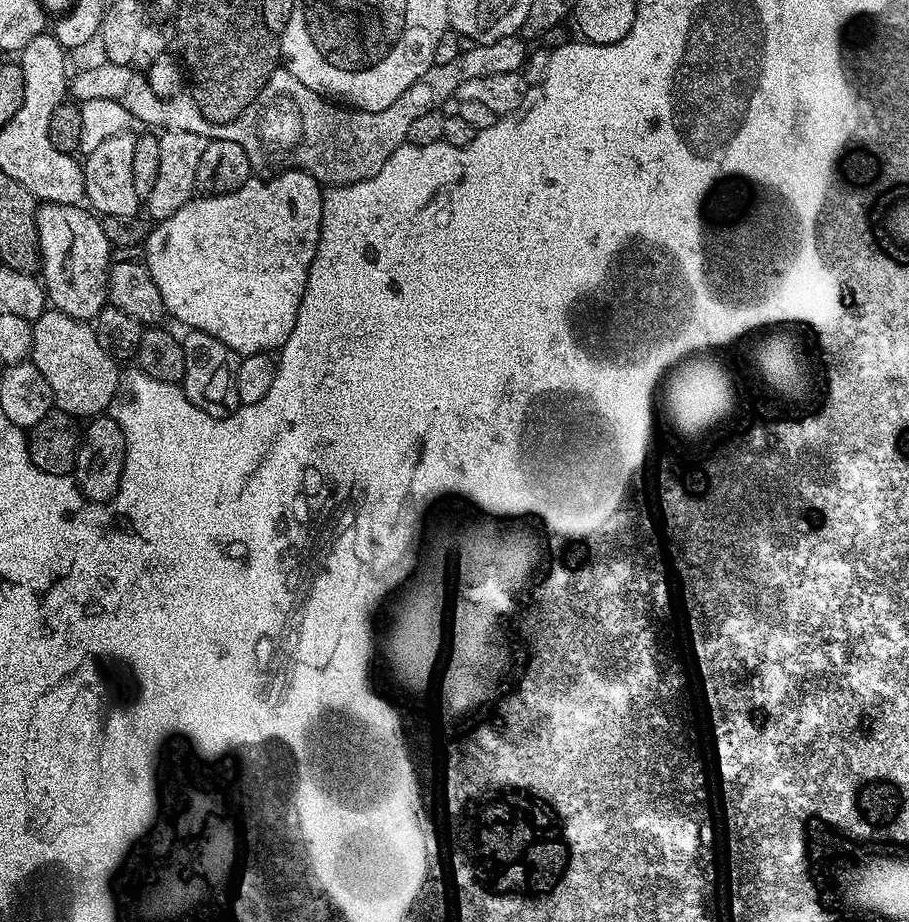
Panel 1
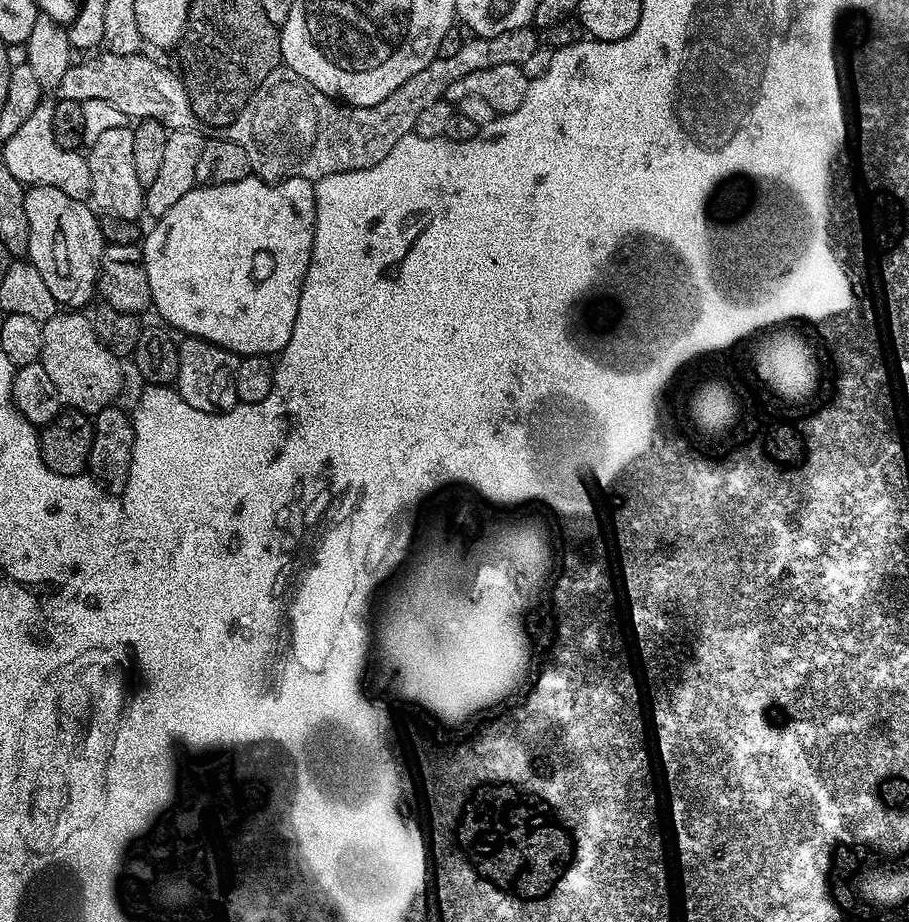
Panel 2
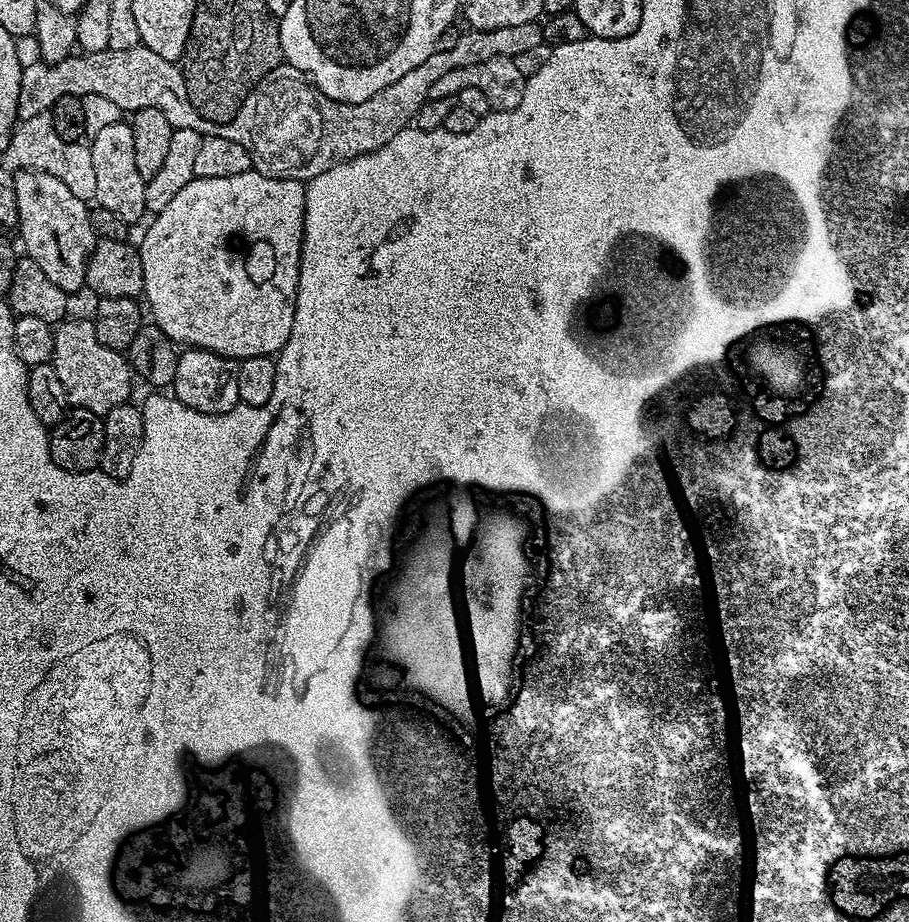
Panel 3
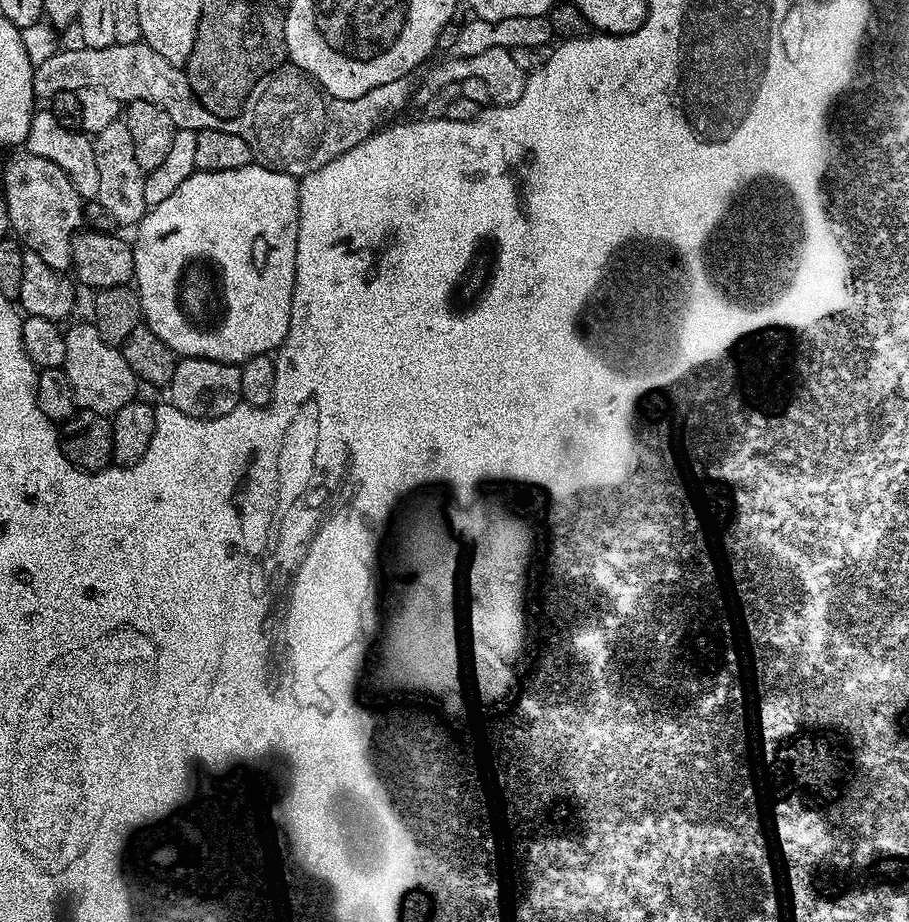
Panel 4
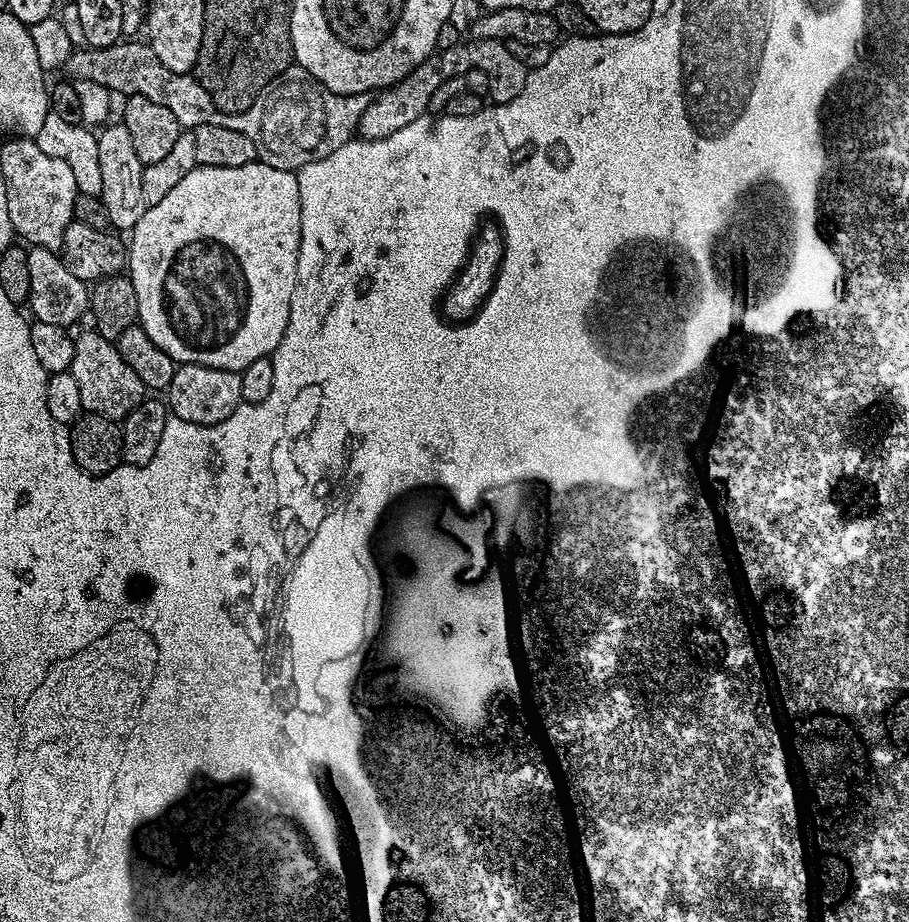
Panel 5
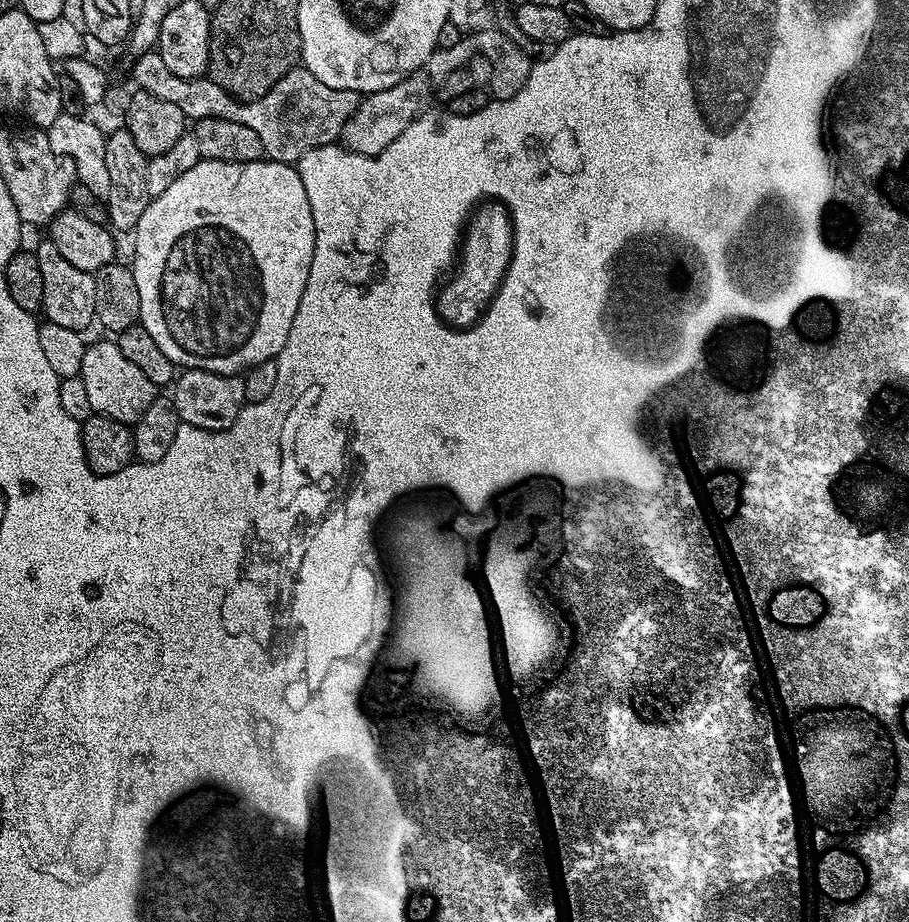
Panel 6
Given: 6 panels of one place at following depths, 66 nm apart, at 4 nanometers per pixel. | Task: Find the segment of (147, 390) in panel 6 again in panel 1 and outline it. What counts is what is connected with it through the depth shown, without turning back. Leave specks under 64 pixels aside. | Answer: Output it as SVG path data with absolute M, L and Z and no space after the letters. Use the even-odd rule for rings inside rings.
M46 310L37 320L31 321L31 326L30 362L42 374L42 378L50 382L55 407L77 418L95 418L107 413L121 391L122 372L120 376L116 369L119 368L117 361L102 350L95 327L55 310Z

